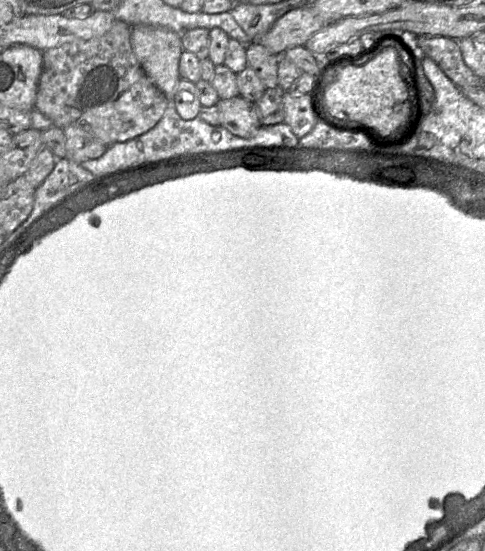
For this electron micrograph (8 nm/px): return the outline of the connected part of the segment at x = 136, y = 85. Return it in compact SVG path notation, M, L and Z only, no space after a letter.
M116 20L102 36L73 41L43 51L43 66L34 109L47 116L59 128L69 125L87 127L108 146L133 139L152 129L167 109L168 100L140 66L131 45L131 30L131 25Z

